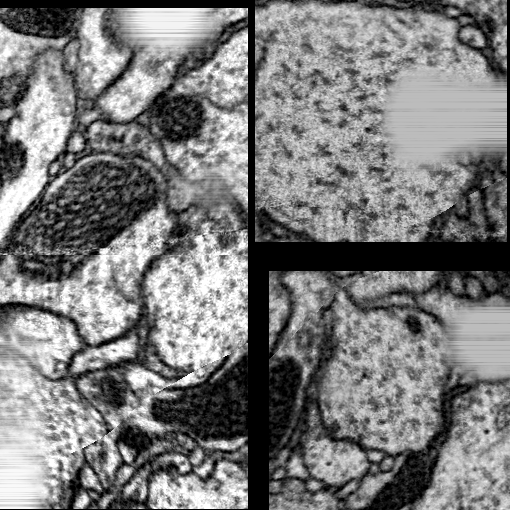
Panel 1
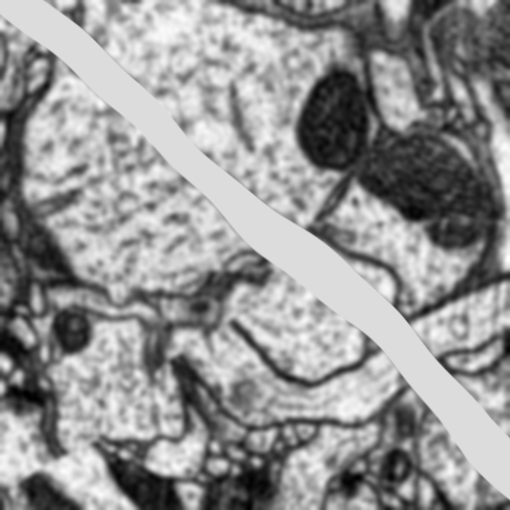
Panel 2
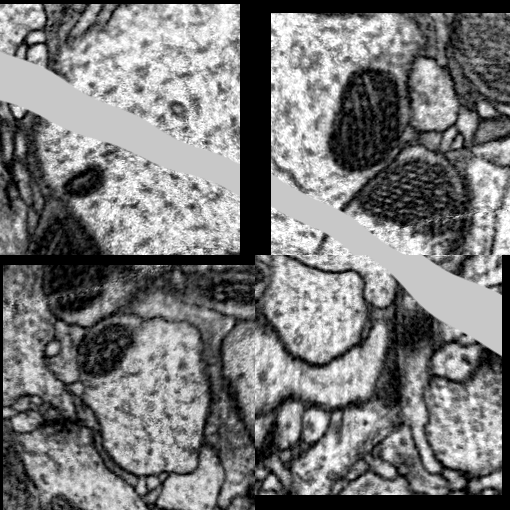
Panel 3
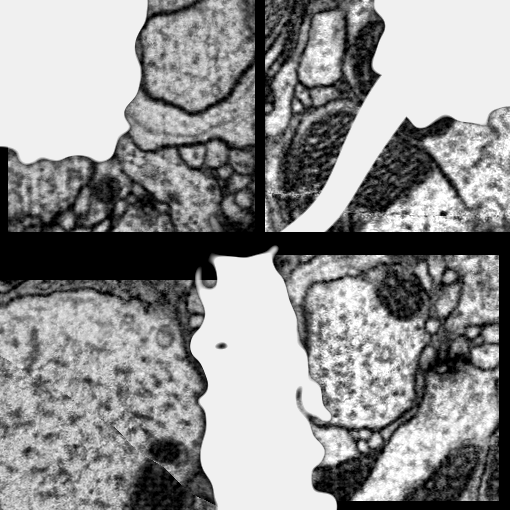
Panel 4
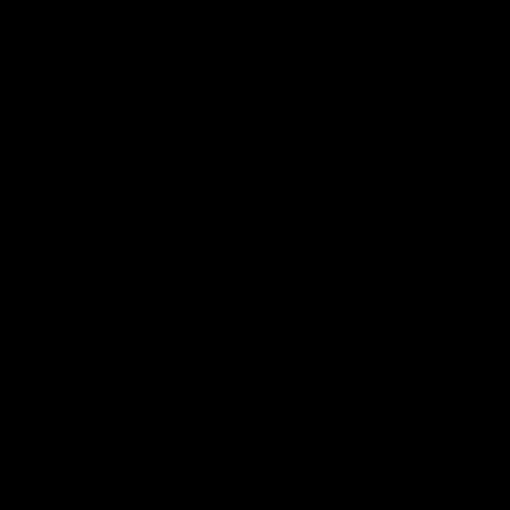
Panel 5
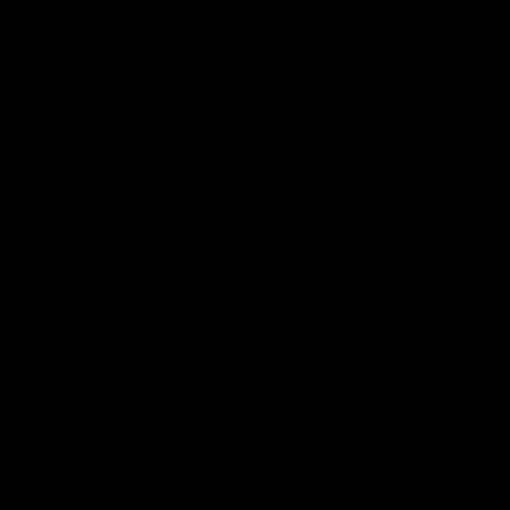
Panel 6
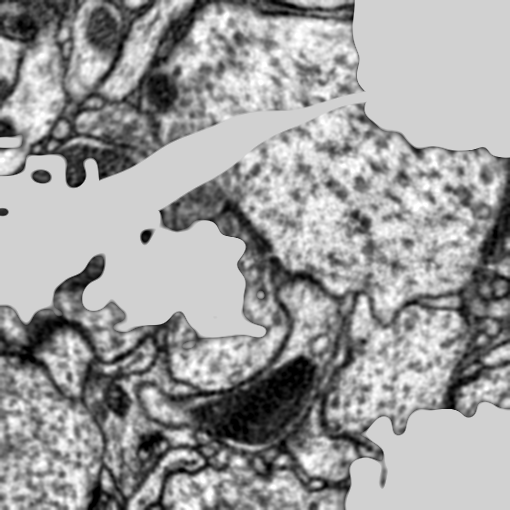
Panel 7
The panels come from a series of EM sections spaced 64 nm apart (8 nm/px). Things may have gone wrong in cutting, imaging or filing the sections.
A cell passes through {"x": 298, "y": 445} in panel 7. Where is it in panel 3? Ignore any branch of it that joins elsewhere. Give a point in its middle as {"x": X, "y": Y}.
{"x": 198, "y": 494}

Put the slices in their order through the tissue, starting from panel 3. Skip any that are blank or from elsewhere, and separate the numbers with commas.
3, 4, 2, 1, 7

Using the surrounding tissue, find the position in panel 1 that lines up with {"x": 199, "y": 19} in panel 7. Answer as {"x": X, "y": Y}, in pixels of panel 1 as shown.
{"x": 225, "y": 55}

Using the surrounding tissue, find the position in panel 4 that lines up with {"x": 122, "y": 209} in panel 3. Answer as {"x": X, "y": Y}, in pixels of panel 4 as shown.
{"x": 96, "y": 460}

